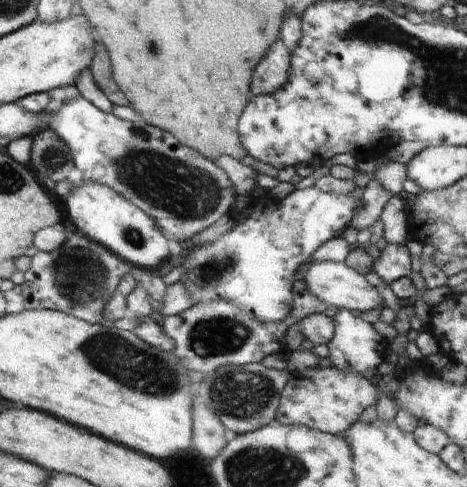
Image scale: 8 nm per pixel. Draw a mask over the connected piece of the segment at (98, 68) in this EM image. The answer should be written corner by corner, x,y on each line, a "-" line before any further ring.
96,42
95,56
89,69
92,71
95,84
103,90
103,94
105,94
113,104
129,106
128,98
119,90
119,87
113,80
109,52
107,52
107,49
103,48
103,46
99,46
99,42

